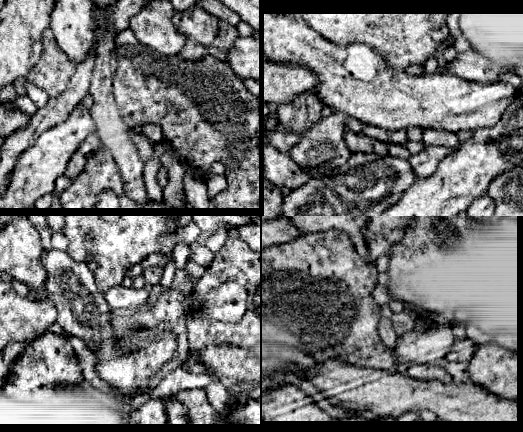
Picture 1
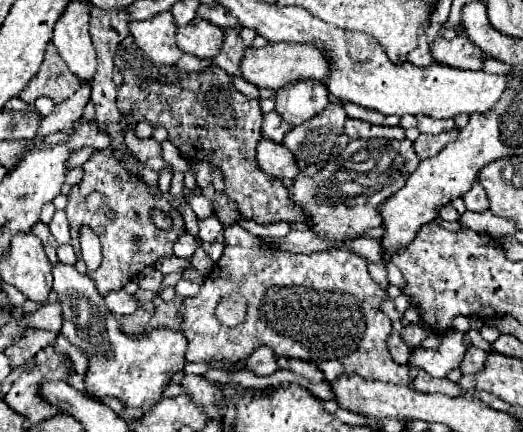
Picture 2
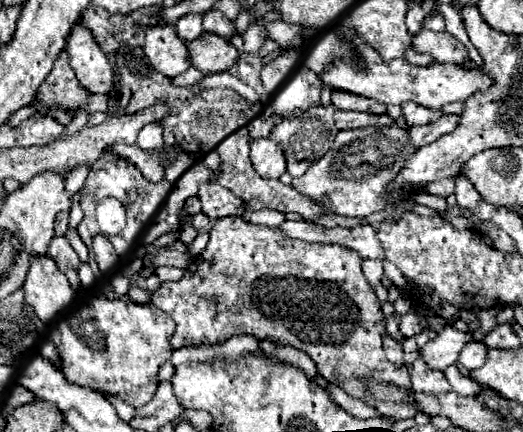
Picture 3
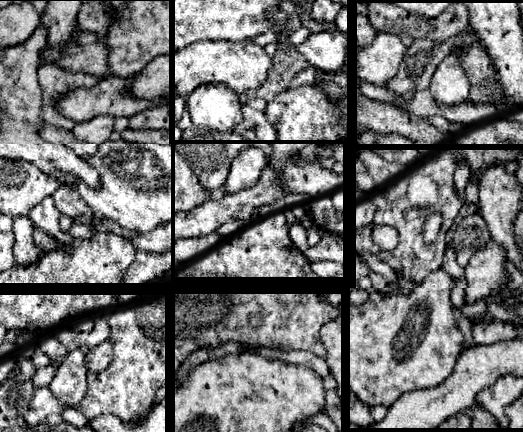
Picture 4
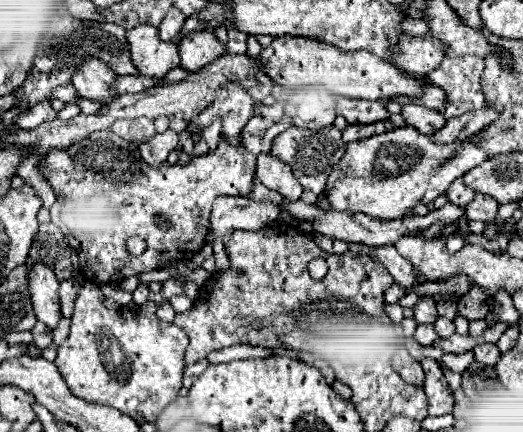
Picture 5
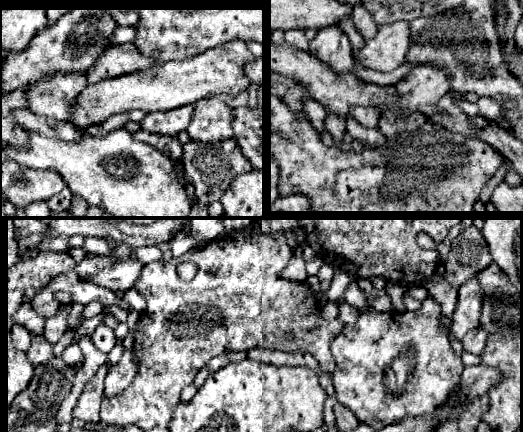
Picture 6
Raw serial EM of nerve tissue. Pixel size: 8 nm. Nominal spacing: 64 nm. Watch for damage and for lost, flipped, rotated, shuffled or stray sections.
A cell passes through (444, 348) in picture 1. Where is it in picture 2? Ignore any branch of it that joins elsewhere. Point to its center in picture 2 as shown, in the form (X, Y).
(438, 363)

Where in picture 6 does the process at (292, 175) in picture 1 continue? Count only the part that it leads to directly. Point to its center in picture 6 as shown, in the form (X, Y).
(247, 200)

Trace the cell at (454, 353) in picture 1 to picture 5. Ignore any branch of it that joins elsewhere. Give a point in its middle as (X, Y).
(489, 354)

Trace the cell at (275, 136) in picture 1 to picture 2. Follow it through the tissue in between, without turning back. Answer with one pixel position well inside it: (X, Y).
(275, 128)

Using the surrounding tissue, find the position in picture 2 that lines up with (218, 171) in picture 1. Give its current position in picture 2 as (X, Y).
(221, 179)

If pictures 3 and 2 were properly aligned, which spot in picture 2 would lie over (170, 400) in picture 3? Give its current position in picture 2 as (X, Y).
(180, 409)

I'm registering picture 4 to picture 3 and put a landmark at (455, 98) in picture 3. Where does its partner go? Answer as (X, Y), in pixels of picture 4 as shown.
(57, 114)

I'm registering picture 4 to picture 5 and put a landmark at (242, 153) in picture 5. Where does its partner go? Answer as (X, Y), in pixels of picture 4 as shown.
(279, 152)

